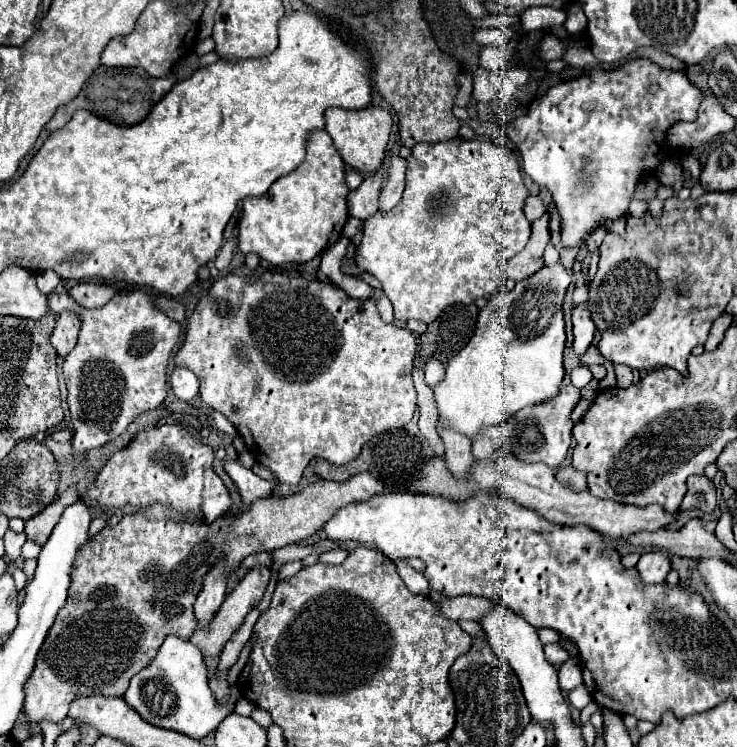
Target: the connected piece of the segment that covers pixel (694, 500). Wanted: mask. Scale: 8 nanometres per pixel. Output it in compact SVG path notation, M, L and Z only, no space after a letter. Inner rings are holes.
M690 476L686 480L688 492L682 500L680 510L700 510L712 512L716 508L716 486L706 476Z

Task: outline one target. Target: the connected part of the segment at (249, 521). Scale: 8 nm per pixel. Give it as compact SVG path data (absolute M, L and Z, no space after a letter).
M360 474L350 478L348 482L328 482L318 480L316 484L304 488L302 492L276 500L264 498L252 506L250 512L234 514L230 518L218 518L212 524L174 524L172 520L152 522L144 516L124 516L116 526L102 528L90 542L80 546L76 560L72 564L72 582L68 588L68 600L58 612L48 636L38 652L36 666L30 678L24 684L24 716L28 724L40 724L42 720L62 722L68 714L68 706L78 696L122 696L124 688L134 674L138 674L154 656L156 650L162 646L168 634L180 636L184 640L196 628L194 618L194 598L202 586L204 574L212 568L212 564L222 556L226 556L226 570L234 572L242 558L248 554L256 554L262 550L276 550L298 540L314 536L324 522L328 522L336 510L366 500L378 492L390 492L390 486L384 486L372 474Z

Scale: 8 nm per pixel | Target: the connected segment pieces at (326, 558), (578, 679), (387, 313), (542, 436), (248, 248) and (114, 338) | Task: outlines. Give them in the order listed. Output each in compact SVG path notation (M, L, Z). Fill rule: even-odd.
M332 550L332 552L324 552L320 556L320 562L326 562L326 564L342 564L346 558L348 558L348 552L346 550Z
M572 664L572 666L562 665L560 672L558 672L562 690L574 690L574 688L582 686L582 670L575 668L578 664Z
M380 294L380 298L376 300L376 304L378 304L378 312L380 312L380 316L382 316L382 320L384 322L394 322L394 314L392 314L392 304L390 304L390 300L384 296L384 294Z
M570 384L562 388L558 398L554 398L552 402L546 402L544 406L532 406L532 410L520 410L520 414L516 414L512 422L508 422L514 456L520 458L522 462L530 462L530 464L540 462L552 470L558 470L558 466L566 460L570 442L572 442L574 424L570 420L570 414L578 404L578 400L580 400L580 390Z
M324 130L312 132L306 144L306 158L296 170L278 178L266 194L244 198L238 252L244 256L256 254L276 266L310 262L342 236L348 222L348 194L344 160L334 148L332 138Z
M134 288L130 292L118 292L102 308L88 310L72 298L62 300L62 294L48 294L48 306L54 314L62 314L62 310L76 312L82 322L78 344L62 364L74 424L74 454L102 448L120 436L138 414L154 410L164 402L168 392L166 368L182 328L156 306L156 298L158 294L154 292Z

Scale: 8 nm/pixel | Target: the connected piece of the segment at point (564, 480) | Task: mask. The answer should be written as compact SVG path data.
M562 466L558 472L556 472L556 480L562 484L562 486L568 486L572 488L574 492L582 492L586 490L586 480L584 480L584 474L578 474L578 470L572 470L572 466Z

